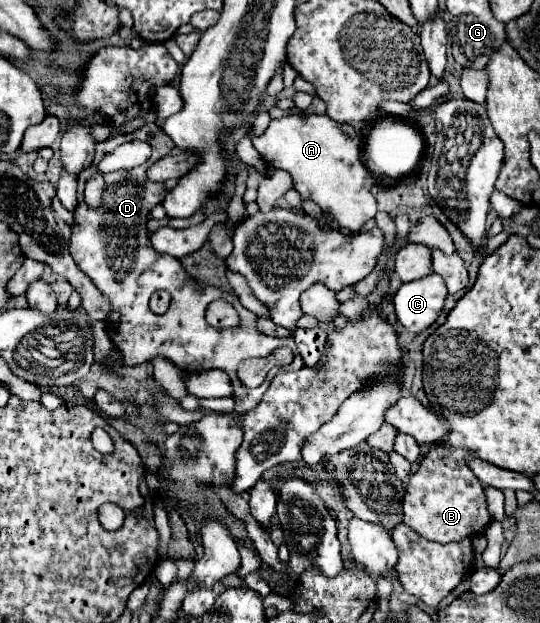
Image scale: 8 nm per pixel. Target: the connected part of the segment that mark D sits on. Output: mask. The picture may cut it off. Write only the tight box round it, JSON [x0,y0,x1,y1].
[70,123,294,415]

